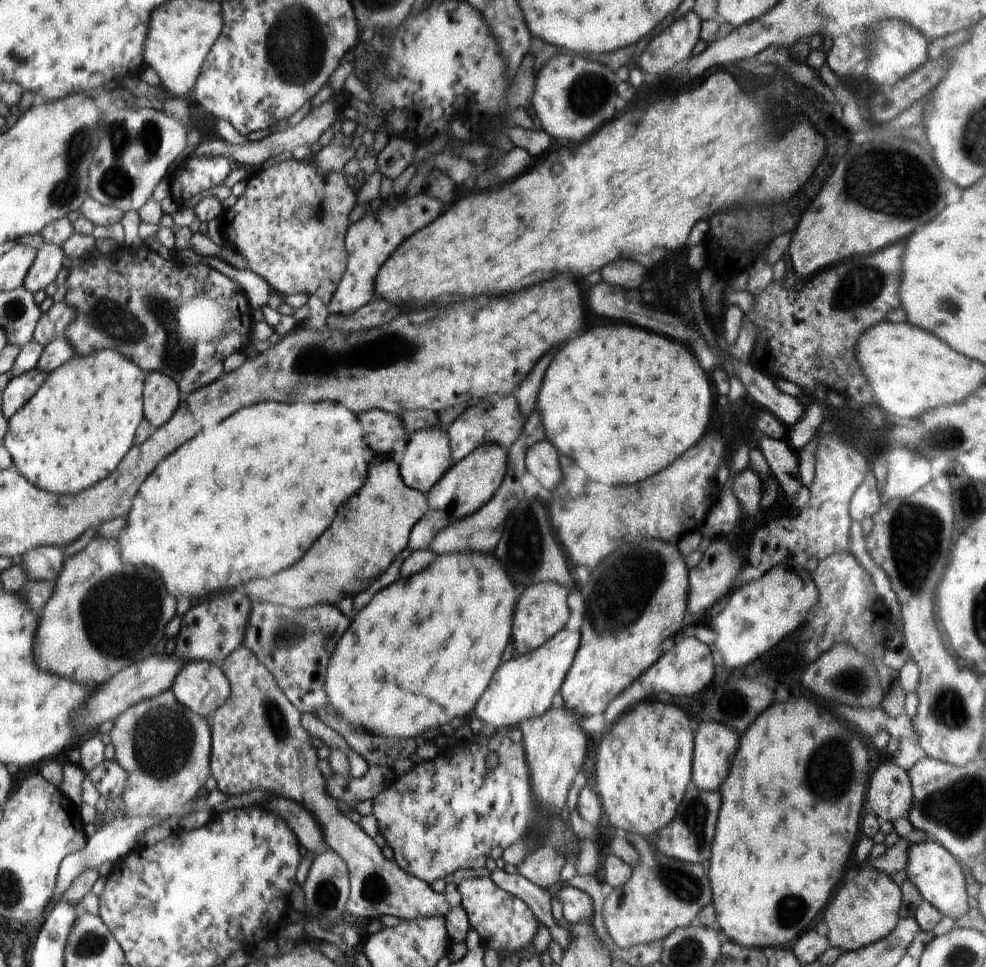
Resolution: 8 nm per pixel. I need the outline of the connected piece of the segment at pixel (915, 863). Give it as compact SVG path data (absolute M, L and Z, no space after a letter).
M932 837L918 844L911 844L908 866L904 871L907 879L920 891L923 898L936 910L940 910L944 916L950 916L956 921L970 909L962 864L956 860L951 850L945 849Z

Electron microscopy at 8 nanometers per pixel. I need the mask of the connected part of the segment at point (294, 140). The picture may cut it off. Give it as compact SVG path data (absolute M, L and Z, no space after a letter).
M330 98L323 104L320 104L316 110L312 110L310 114L306 115L298 124L291 128L282 128L276 132L271 132L266 135L261 141L250 139L242 144L231 144L226 140L208 139L203 142L199 142L198 147L194 150L194 156L206 156L206 158L226 158L232 163L241 164L242 166L256 166L266 162L270 158L286 151L292 152L298 146L308 146L318 142L322 133L330 128L332 124L341 117L341 113L334 105L333 99Z

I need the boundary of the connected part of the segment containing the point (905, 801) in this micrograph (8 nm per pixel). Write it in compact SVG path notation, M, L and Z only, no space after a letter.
M892 759L872 774L865 797L866 808L881 820L896 822L908 818L912 808L912 787L908 773Z

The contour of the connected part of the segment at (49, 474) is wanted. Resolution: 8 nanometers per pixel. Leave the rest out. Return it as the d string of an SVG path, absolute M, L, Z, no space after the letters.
M98 350L94 354L72 357L47 375L38 392L12 416L4 448L32 486L54 494L78 494L114 472L134 445L136 430L144 420L142 382L142 368L116 350Z

